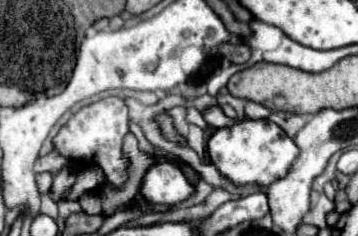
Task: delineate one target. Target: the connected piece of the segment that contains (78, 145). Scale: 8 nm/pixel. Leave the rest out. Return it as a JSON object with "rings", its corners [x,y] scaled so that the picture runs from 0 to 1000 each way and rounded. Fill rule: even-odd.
{"rings":[[[296,411],[207,479],[145,589],[145,631],[184,665],[207,699],[207,716],[235,708],[235,665],[246,665],[240,682],[246,708],[251,699],[285,708],[302,775],[318,792],[341,792],[358,767],[363,708],[363,674],[341,640],[341,589],[352,564],[358,564],[358,462],[346,428],[330,411]]]}

